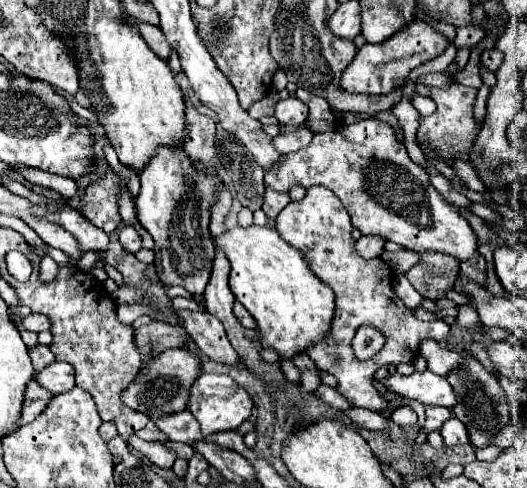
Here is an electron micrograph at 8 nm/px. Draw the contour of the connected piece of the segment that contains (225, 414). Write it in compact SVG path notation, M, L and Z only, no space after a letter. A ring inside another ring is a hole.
M202 373L192 385L192 393L188 401L188 411L194 413L204 435L238 429L250 417L252 407L254 403L248 391L242 385L238 385L232 377L220 375L220 373Z

